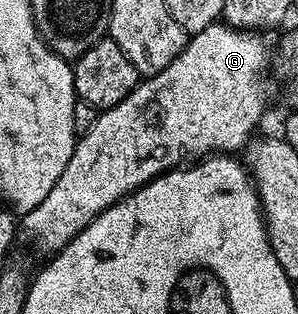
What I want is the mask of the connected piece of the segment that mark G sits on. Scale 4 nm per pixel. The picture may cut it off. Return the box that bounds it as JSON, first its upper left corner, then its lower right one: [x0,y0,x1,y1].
[19,24,269,256]

